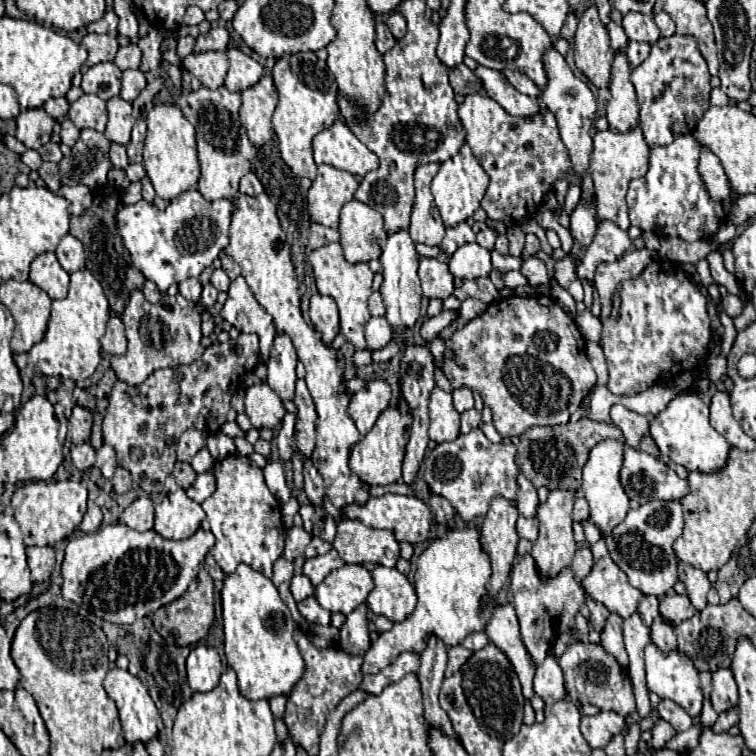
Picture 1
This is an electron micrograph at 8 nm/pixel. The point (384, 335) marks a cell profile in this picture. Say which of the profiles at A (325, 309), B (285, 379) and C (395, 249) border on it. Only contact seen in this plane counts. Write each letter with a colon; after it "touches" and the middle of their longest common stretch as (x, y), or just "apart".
A: apart
B: apart
C: touches (389, 324)

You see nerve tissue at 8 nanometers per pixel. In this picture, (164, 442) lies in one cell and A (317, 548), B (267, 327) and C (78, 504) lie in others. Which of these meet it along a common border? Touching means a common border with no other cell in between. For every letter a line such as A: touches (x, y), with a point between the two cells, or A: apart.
A: apart
B: touches (258, 342)
C: apart

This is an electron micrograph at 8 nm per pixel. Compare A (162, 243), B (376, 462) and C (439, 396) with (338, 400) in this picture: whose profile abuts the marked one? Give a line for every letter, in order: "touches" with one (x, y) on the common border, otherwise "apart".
A: touches (229, 225)
B: touches (349, 465)
C: apart

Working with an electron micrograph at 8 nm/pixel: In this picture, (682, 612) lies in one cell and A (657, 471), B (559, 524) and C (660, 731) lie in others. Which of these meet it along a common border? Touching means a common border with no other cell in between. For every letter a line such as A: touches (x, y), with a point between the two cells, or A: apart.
A: apart
B: apart
C: apart

